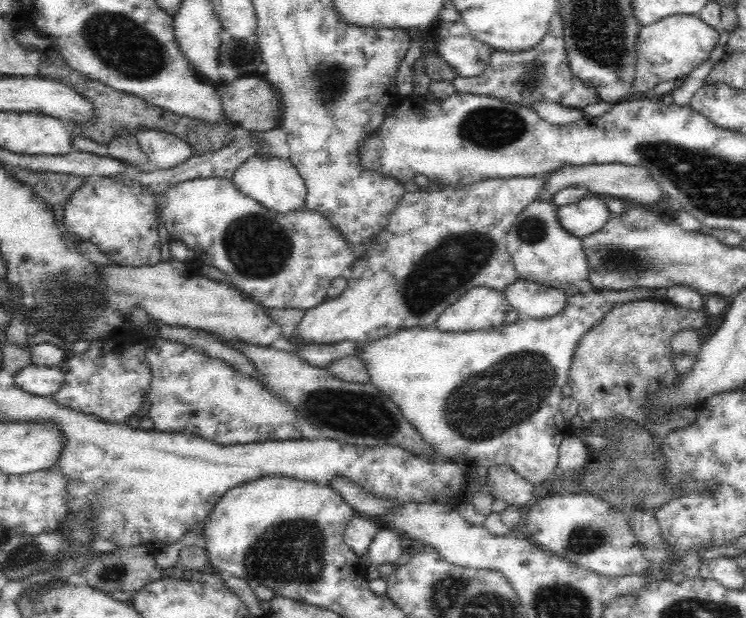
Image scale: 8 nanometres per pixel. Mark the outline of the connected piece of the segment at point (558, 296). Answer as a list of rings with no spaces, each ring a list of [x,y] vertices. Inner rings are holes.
[[[520,278],[513,283],[503,294],[522,320],[548,318],[566,306],[568,296],[562,290]]]

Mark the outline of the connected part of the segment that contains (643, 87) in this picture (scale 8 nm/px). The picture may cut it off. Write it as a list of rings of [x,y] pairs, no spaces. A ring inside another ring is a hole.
[[[675,15],[641,28],[637,41],[635,90],[632,91],[632,97],[640,97],[640,92],[646,93],[662,82],[684,80],[698,65],[710,58],[718,41],[718,28],[706,25],[698,15]]]

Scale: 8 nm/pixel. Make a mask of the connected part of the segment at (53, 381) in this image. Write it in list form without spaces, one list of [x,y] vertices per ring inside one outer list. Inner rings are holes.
[[[29,364],[15,374],[14,380],[16,388],[34,396],[52,396],[62,388],[64,373],[61,367]]]

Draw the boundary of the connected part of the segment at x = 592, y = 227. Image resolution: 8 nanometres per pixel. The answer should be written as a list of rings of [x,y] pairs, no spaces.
[[[589,192],[580,202],[559,207],[557,217],[560,225],[576,238],[598,232],[608,222],[611,214],[606,199],[606,196]]]

